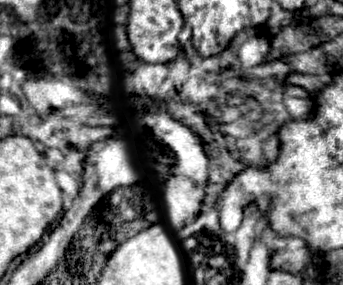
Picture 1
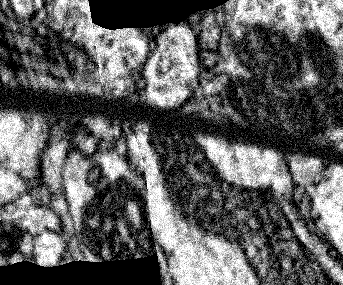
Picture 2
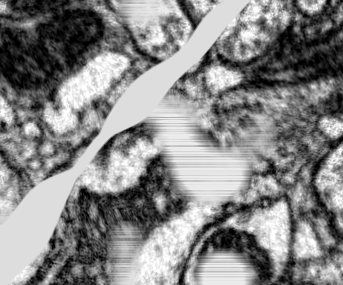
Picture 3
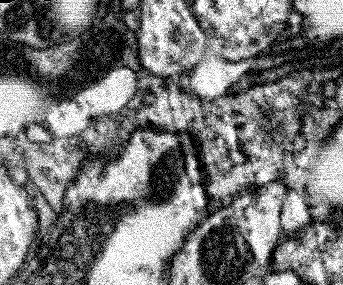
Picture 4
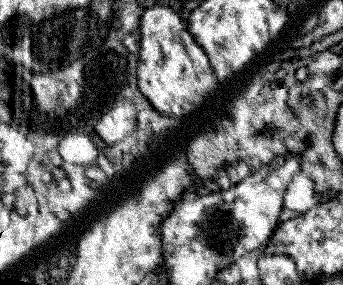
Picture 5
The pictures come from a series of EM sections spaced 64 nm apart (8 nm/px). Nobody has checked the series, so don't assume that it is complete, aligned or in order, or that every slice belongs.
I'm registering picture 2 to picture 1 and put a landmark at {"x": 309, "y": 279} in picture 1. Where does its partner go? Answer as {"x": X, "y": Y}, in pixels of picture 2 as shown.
{"x": 16, "y": 236}

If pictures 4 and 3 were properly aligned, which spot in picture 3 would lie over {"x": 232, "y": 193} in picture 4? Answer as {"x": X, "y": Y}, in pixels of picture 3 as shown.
{"x": 244, "y": 204}

